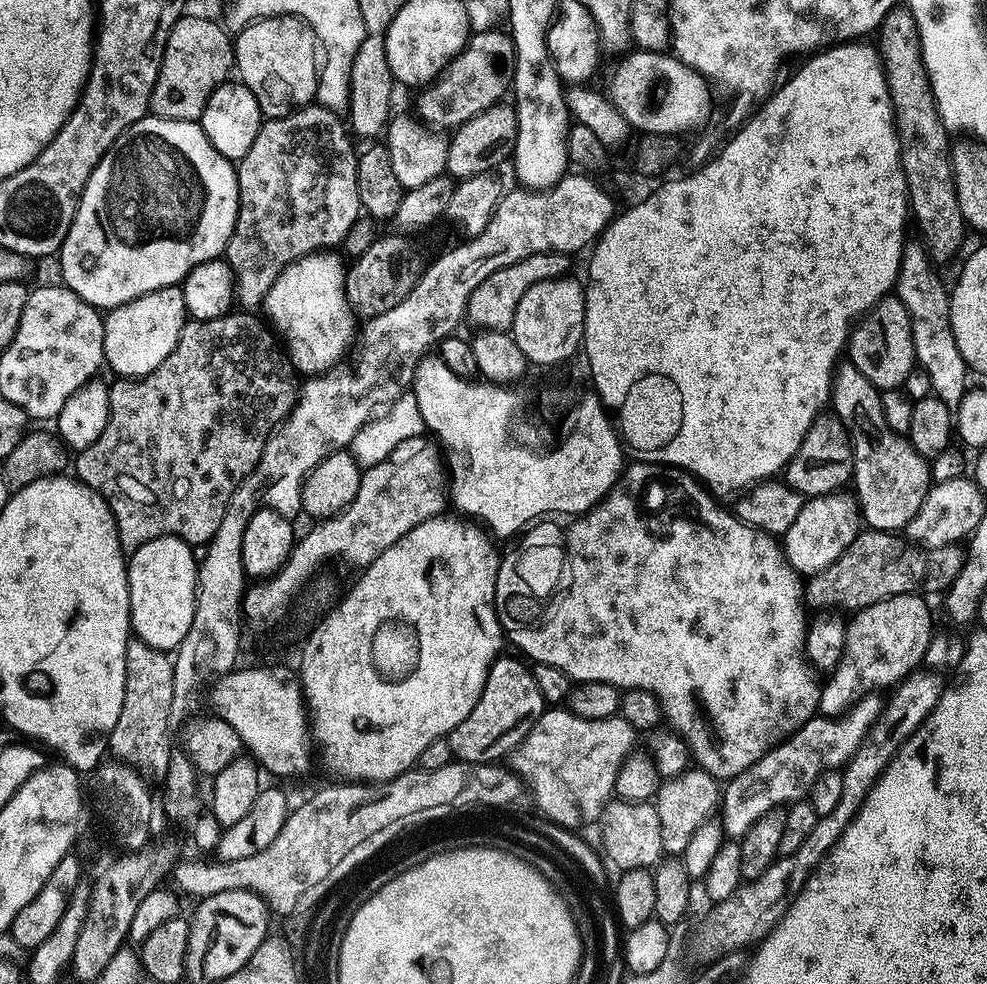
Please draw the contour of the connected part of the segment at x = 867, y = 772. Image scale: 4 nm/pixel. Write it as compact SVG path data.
M924 666L915 672L908 673L899 684L895 685L891 693L893 696L881 707L879 716L868 729L868 735L865 736L859 750L848 759L847 764L843 765L842 798L838 798L838 806L834 806L830 814L817 819L814 830L810 830L806 842L798 846L793 856L780 856L773 860L771 866L760 876L745 879L728 898L715 901L711 905L712 913L701 922L700 929L696 932L698 959L704 960L703 962L712 962L729 953L744 950L752 939L755 941L761 935L762 929L769 923L768 915L772 911L775 913L789 899L793 890L799 890L804 885L809 872L836 844L836 839L842 830L860 811L860 803L866 798L868 791L875 786L877 778L884 773L885 766L894 759L900 745L908 739L909 734L919 724L924 723L927 716L934 710L938 698L946 687L946 680L943 680L939 674L939 671Z

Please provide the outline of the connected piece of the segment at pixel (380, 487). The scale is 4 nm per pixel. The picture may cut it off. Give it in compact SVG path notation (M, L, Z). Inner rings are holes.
M420 438L415 443L405 442L401 444L382 462L361 471L356 506L368 516L369 524L381 523L385 527L386 535L404 536L418 522L435 516L445 509L443 506L444 500L446 504L446 464L444 468L443 462L440 461L439 451L441 452L441 449L435 439Z

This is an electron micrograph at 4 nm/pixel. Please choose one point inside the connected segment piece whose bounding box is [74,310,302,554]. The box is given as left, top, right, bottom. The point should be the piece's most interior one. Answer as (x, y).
(178, 441)

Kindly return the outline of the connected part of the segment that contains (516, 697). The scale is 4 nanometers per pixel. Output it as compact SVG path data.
M504 654L492 663L492 669L488 672L484 689L474 710L470 710L464 721L453 732L448 733L446 739L450 742L450 750L457 761L468 766L487 761L488 751L507 732L514 731L524 719L527 721L529 718L535 718L545 711L544 695L538 690L529 665L523 659L520 660L511 660Z

